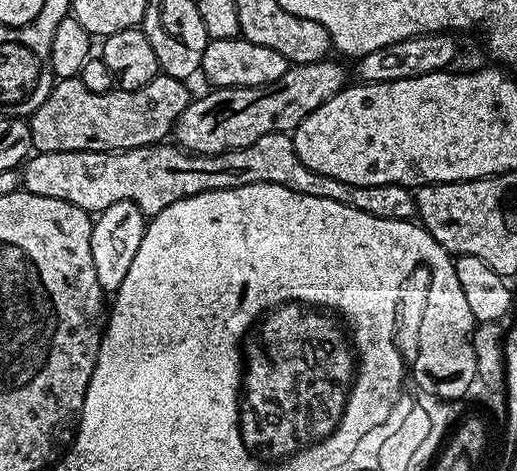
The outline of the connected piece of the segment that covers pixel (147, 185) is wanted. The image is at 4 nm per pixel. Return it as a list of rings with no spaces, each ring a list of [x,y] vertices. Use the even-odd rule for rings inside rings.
[[[287,132],[263,134],[263,138],[251,142],[251,146],[214,156],[199,156],[170,144],[148,144],[145,148],[128,148],[122,152],[37,152],[24,161],[19,172],[20,183],[24,191],[43,198],[66,200],[90,214],[100,214],[112,203],[129,200],[146,218],[151,218],[159,214],[159,210],[167,210],[171,202],[200,192],[248,184],[282,184],[299,194],[343,202],[375,218],[413,220],[417,215],[416,195],[401,184],[351,186],[303,166],[299,154],[295,154],[292,135]]]

